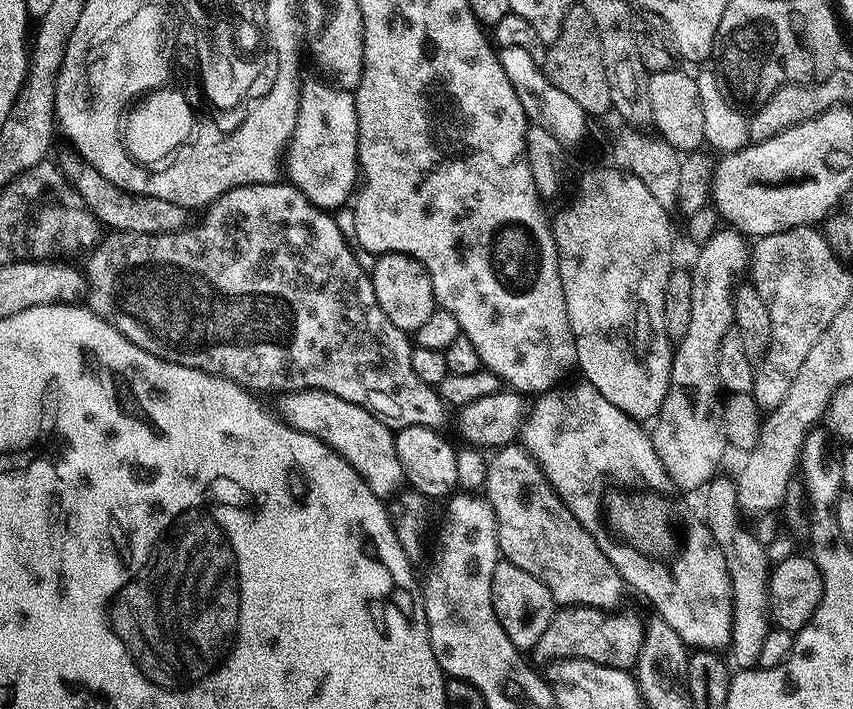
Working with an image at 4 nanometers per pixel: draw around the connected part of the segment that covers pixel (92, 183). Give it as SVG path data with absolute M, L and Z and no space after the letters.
M69 154L62 160L64 177L82 194L82 200L91 212L97 216L101 225L113 233L129 232L130 234L174 234L182 232L189 227L189 209L178 206L174 202L166 202L166 198L154 198L127 192L116 188L109 182L93 172L87 164L81 162L75 155Z

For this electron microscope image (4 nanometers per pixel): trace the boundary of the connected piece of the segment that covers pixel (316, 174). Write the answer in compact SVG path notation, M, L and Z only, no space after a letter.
M324 80L303 81L298 118L286 153L286 176L311 204L336 210L332 208L349 203L358 184L358 114L355 95Z

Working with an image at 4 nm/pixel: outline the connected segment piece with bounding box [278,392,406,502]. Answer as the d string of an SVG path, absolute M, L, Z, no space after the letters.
M285 392L279 400L278 412L284 422L299 432L318 438L323 444L330 445L342 458L346 458L368 483L370 490L374 490L377 498L391 501L405 487L393 429L381 422L374 413L329 392Z

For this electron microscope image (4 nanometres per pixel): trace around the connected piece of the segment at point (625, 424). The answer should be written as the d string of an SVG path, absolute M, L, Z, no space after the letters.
M587 382L579 383L572 384L569 388L557 386L551 392L546 392L535 397L536 406L534 412L532 413L531 411L529 413L528 419L525 419L522 429L522 443L524 447L539 462L540 468L546 474L553 490L562 498L562 502L570 510L570 514L574 514L574 518L578 518L578 522L582 522L582 526L594 538L594 542L598 542L602 554L606 554L606 558L610 558L610 562L618 570L618 574L623 578L625 585L631 591L633 588L638 595L645 596L652 603L651 611L655 615L661 616L678 633L678 638L682 638L685 644L696 650L723 649L732 638L732 584L730 574L726 570L725 559L722 558L722 550L715 544L715 540L711 536L710 530L704 524L703 519L696 512L695 516L676 497L678 489L670 477L668 477L666 469L662 466L662 462L652 445L651 435L646 431L645 425L639 420L633 420L632 417L627 416L622 410L618 410L618 406L614 406L611 402L606 402L606 398L602 398L602 394L598 394L598 390L594 390L592 384Z

